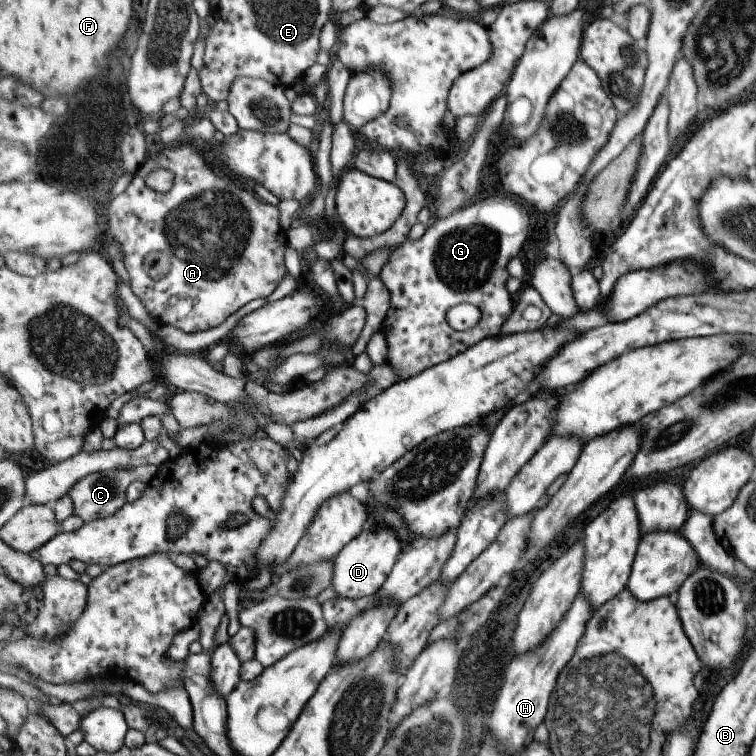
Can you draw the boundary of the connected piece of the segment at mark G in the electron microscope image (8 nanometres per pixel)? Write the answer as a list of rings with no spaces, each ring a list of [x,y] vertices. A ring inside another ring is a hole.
[[[508,195],[491,196],[482,199],[479,202],[473,202],[471,205],[465,206],[465,208],[461,208],[461,210],[457,210],[457,212],[453,212],[449,218],[435,221],[431,227],[426,229],[426,233],[420,239],[406,240],[401,248],[397,248],[397,250],[394,250],[391,253],[379,275],[385,286],[389,288],[392,298],[391,308],[389,309],[385,322],[383,322],[381,328],[385,333],[390,348],[388,352],[388,363],[393,365],[393,368],[397,371],[400,378],[399,381],[408,381],[410,378],[423,373],[424,370],[431,369],[435,365],[440,365],[442,362],[448,361],[458,354],[464,353],[468,348],[475,346],[478,342],[483,341],[487,337],[496,337],[497,335],[502,334],[505,320],[513,314],[513,310],[515,309],[515,306],[513,305],[513,296],[511,296],[511,292],[507,290],[507,280],[509,280],[507,264],[509,264],[509,261],[513,260],[515,256],[521,254],[521,250],[523,250],[523,246],[525,246],[525,242],[527,242],[527,238],[529,238],[529,230],[527,230],[529,224],[531,224],[531,222],[529,222],[529,214],[527,214],[527,210],[525,210],[523,204],[519,204],[517,200],[509,198]],[[465,303],[474,304],[481,310],[481,322],[479,322],[473,330],[456,331],[451,324],[449,324],[448,312],[458,304]]]

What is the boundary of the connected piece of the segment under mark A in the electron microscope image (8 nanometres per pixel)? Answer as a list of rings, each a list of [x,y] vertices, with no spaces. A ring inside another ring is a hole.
[[[184,142],[175,144],[175,147],[165,147],[156,155],[148,158],[139,169],[133,180],[128,184],[128,187],[123,193],[117,195],[111,200],[109,210],[109,229],[108,235],[113,241],[118,244],[124,256],[124,266],[129,273],[130,284],[135,294],[143,301],[147,310],[156,318],[161,324],[170,324],[183,330],[187,333],[197,333],[201,331],[211,330],[215,327],[221,326],[229,317],[239,312],[246,304],[253,302],[259,298],[268,298],[276,290],[277,286],[283,282],[283,278],[287,276],[287,266],[285,266],[285,252],[287,252],[287,234],[281,226],[281,212],[279,206],[267,204],[264,200],[255,196],[254,192],[249,192],[247,188],[237,186],[231,178],[227,176],[219,176],[203,158],[203,154],[193,146],[193,144],[185,144]],[[158,168],[168,168],[175,173],[174,185],[169,192],[160,193],[147,186],[147,176],[157,170]]]

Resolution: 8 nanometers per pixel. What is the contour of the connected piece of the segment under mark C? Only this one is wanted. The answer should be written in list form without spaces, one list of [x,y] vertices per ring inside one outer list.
[[[155,465],[137,466],[133,469],[112,469],[101,471],[86,478],[83,478],[69,493],[74,504],[74,514],[81,516],[85,523],[98,520],[99,518],[107,518],[117,513],[128,504],[128,489],[133,482],[141,480],[143,484],[148,484],[155,478],[158,467]]]

